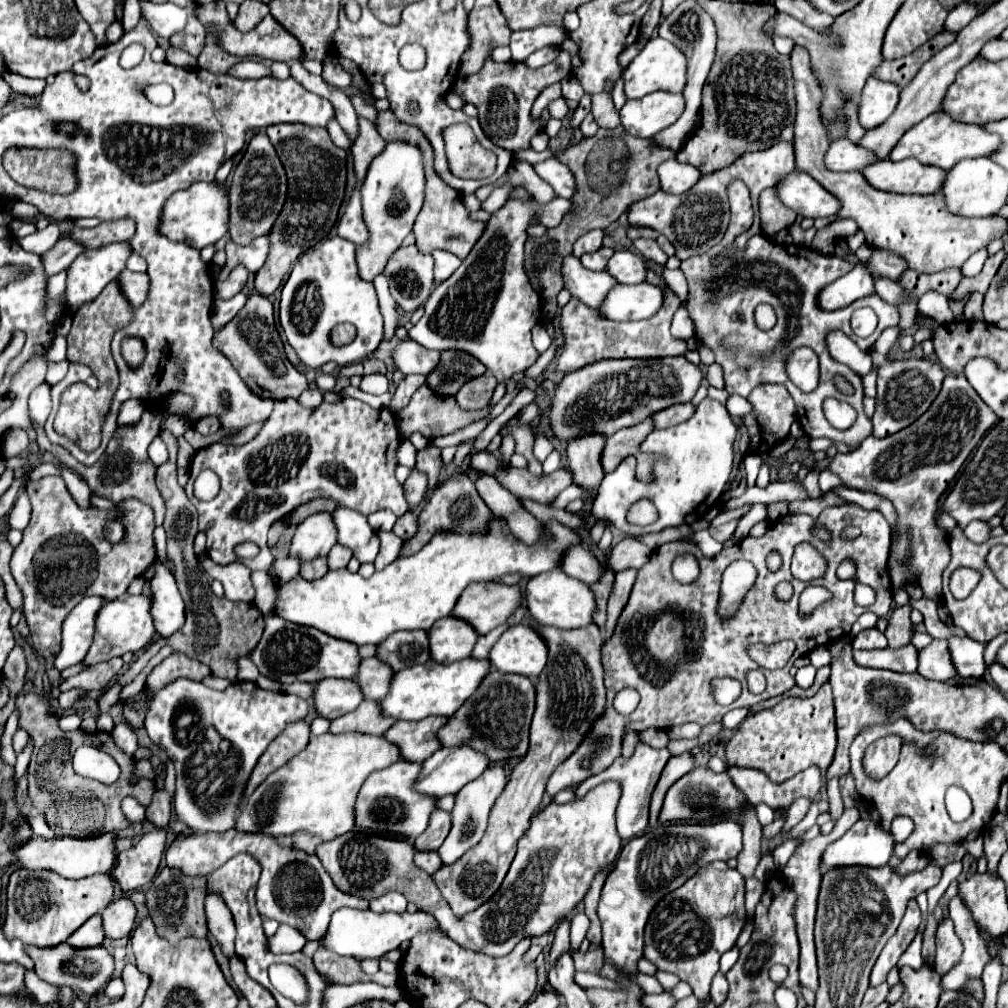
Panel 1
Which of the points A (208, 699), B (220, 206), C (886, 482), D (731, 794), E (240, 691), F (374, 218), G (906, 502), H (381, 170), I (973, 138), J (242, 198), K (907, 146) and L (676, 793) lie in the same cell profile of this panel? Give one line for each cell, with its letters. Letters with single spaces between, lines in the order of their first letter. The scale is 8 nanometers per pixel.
A E
B
C G
D L
F H
I K
J

